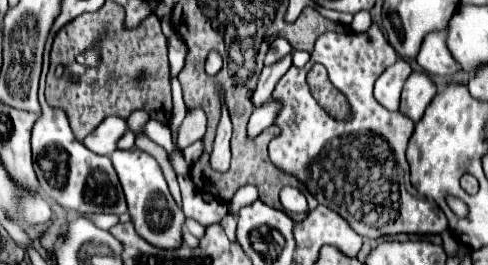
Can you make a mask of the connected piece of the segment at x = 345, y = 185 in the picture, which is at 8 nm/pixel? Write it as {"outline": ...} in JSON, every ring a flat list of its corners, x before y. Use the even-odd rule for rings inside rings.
{"outline":[[375,22,365,32,327,32,315,42,311,62,303,68,291,66,273,92,273,98,283,102,283,110,275,122,281,134,269,144,271,162,297,176,319,204,341,214,359,236,373,240,397,234,443,234,449,230,441,208,431,200,409,194,403,184,407,174,405,150,413,134,413,122,401,112,385,110,373,98,375,80,395,60,395,50],[317,62,327,68,331,84,347,96,353,108,351,120,335,122,313,100,305,76,311,64]]}

